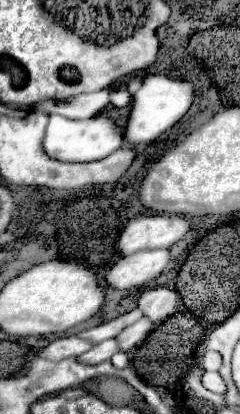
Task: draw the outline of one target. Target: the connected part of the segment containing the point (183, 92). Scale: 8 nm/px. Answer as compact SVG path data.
M146 75L140 91L136 91L132 97L130 117L128 117L128 123L124 127L124 141L130 145L152 143L164 131L168 131L174 123L180 121L180 117L190 109L192 99L194 99L192 83L170 79L166 75Z

